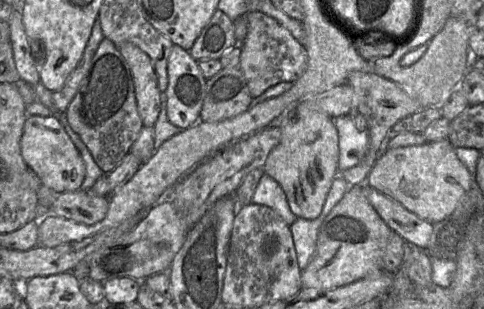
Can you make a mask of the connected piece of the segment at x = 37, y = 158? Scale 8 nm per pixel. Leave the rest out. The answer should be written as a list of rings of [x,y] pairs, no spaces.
[[[28,116],[23,128],[20,149],[25,163],[38,176],[42,185],[57,193],[81,189],[86,176],[85,162],[56,116]]]

